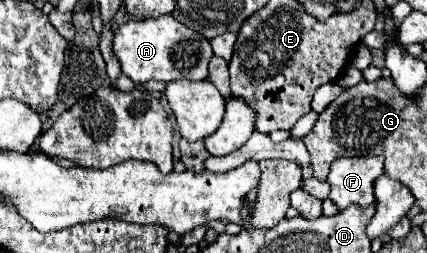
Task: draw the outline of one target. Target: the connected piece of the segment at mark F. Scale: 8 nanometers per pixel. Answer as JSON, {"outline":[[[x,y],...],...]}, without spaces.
{"outline":[[[383,156],[373,158],[339,158],[331,164],[327,182],[331,186],[329,198],[337,210],[351,204],[361,208],[375,202],[373,182],[383,174]]]}

